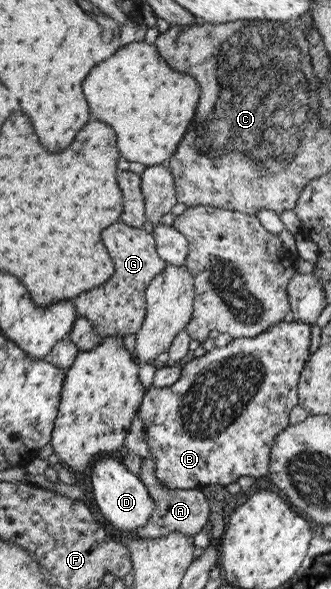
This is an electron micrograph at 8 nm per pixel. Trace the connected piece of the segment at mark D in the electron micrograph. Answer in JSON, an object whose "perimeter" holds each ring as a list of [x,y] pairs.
{"perimeter":[[[103,457],[90,467],[88,481],[91,483],[90,492],[93,493],[93,501],[103,519],[120,533],[119,536],[126,540],[134,538],[135,529],[143,527],[147,523],[149,515],[155,504],[137,475],[125,468],[121,458]]]}

